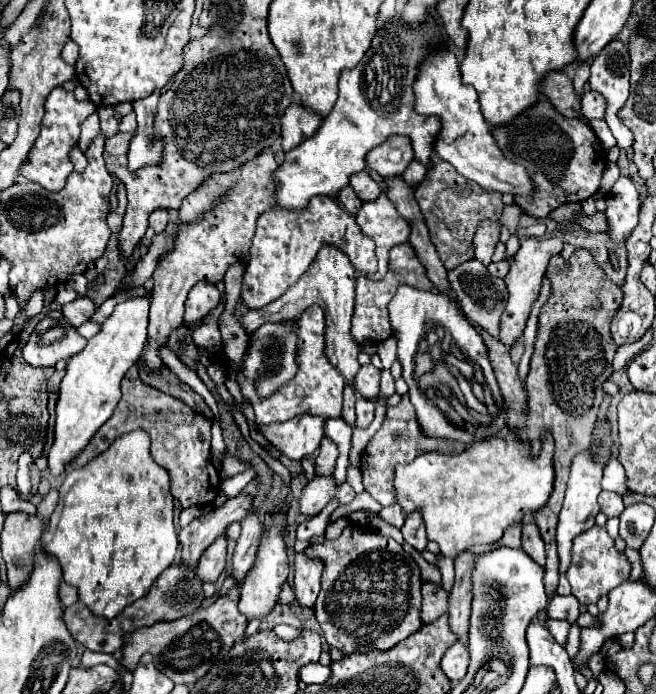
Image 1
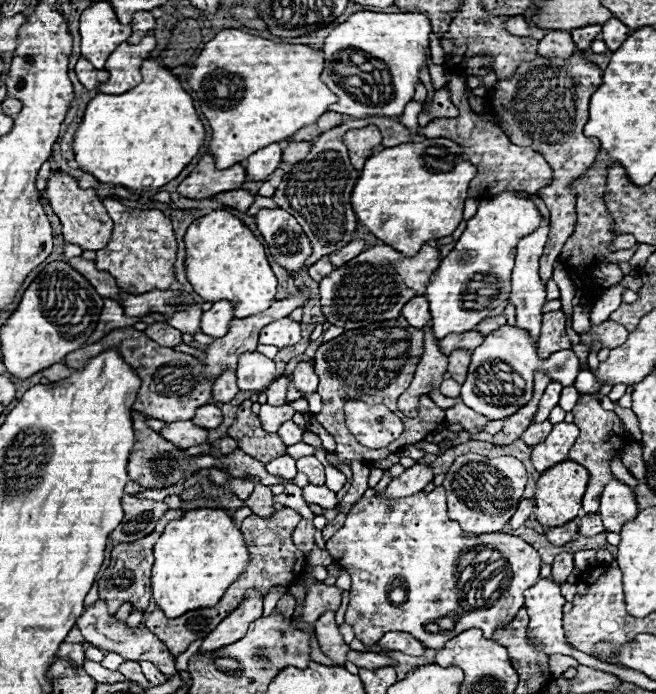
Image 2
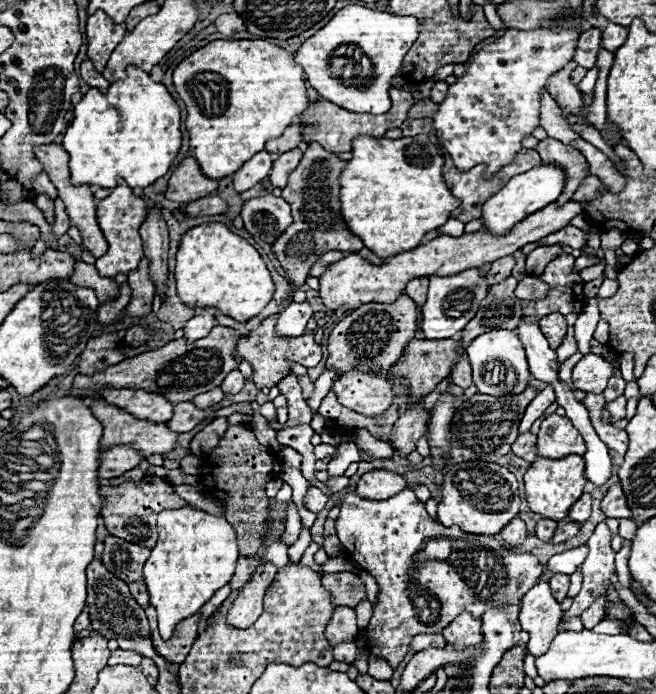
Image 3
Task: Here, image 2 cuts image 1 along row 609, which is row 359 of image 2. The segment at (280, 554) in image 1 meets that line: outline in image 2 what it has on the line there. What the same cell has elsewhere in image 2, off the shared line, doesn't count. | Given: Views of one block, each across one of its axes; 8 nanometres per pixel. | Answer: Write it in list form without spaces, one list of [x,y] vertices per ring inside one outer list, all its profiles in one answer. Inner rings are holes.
[[[256,350],[246,352],[238,360],[236,376],[238,376],[240,390],[266,392],[268,386],[276,380],[276,364],[274,364],[274,360],[262,356]]]

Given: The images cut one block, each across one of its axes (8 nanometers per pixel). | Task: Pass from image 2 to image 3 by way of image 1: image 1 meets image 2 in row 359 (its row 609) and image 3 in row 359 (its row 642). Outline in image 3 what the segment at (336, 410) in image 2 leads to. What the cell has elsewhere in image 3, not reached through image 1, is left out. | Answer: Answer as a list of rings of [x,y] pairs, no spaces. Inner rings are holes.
[[[402,294],[398,302],[386,304],[366,304],[356,310],[352,310],[342,322],[334,326],[328,338],[328,362],[326,366],[334,366],[338,374],[348,372],[350,368],[362,370],[362,372],[388,372],[394,362],[402,356],[406,344],[414,338],[414,332],[418,330],[418,312],[416,304],[410,296]],[[348,326],[360,332],[348,332]]]

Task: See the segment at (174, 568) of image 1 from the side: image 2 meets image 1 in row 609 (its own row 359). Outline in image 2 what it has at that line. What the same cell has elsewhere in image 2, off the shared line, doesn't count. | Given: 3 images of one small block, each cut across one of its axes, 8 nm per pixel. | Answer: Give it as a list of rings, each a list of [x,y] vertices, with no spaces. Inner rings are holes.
[[[126,326],[126,328],[116,328],[112,330],[108,336],[104,336],[102,340],[74,350],[72,354],[66,356],[66,364],[74,370],[84,368],[84,364],[88,362],[88,358],[98,356],[100,350],[118,346],[124,356],[124,360],[136,370],[136,374],[142,380],[142,388],[138,390],[136,402],[134,402],[134,410],[144,412],[150,418],[156,420],[164,420],[164,422],[178,422],[178,420],[192,420],[198,406],[210,404],[212,402],[212,380],[204,376],[204,364],[184,352],[176,352],[172,348],[162,348],[158,346],[154,340],[150,340],[144,332],[136,330],[134,326]]]

